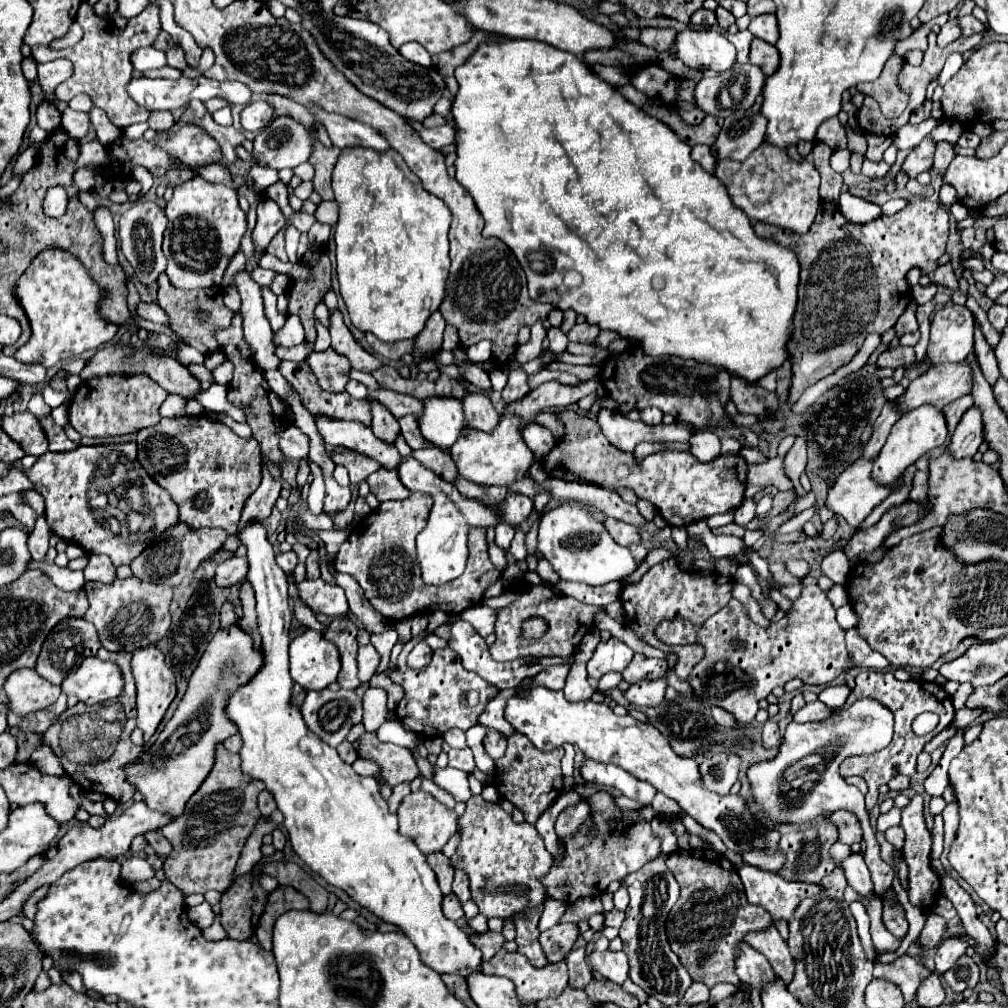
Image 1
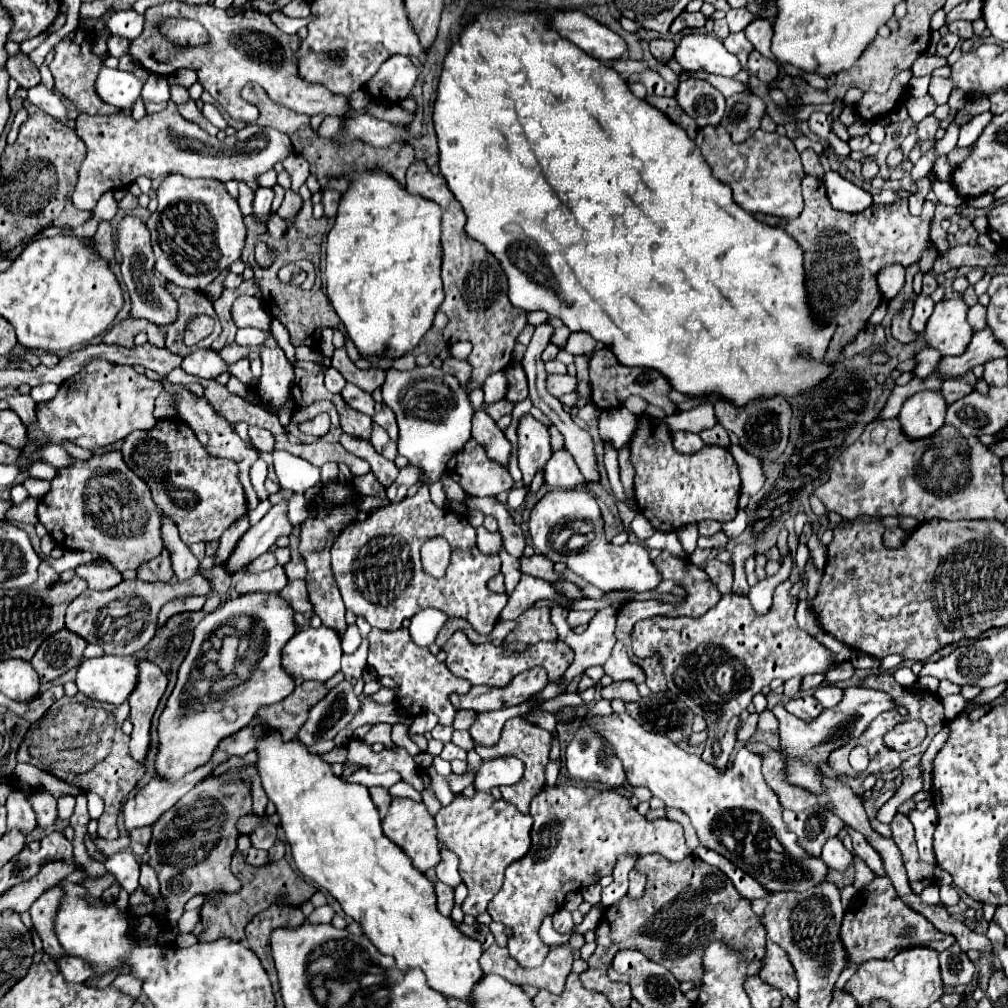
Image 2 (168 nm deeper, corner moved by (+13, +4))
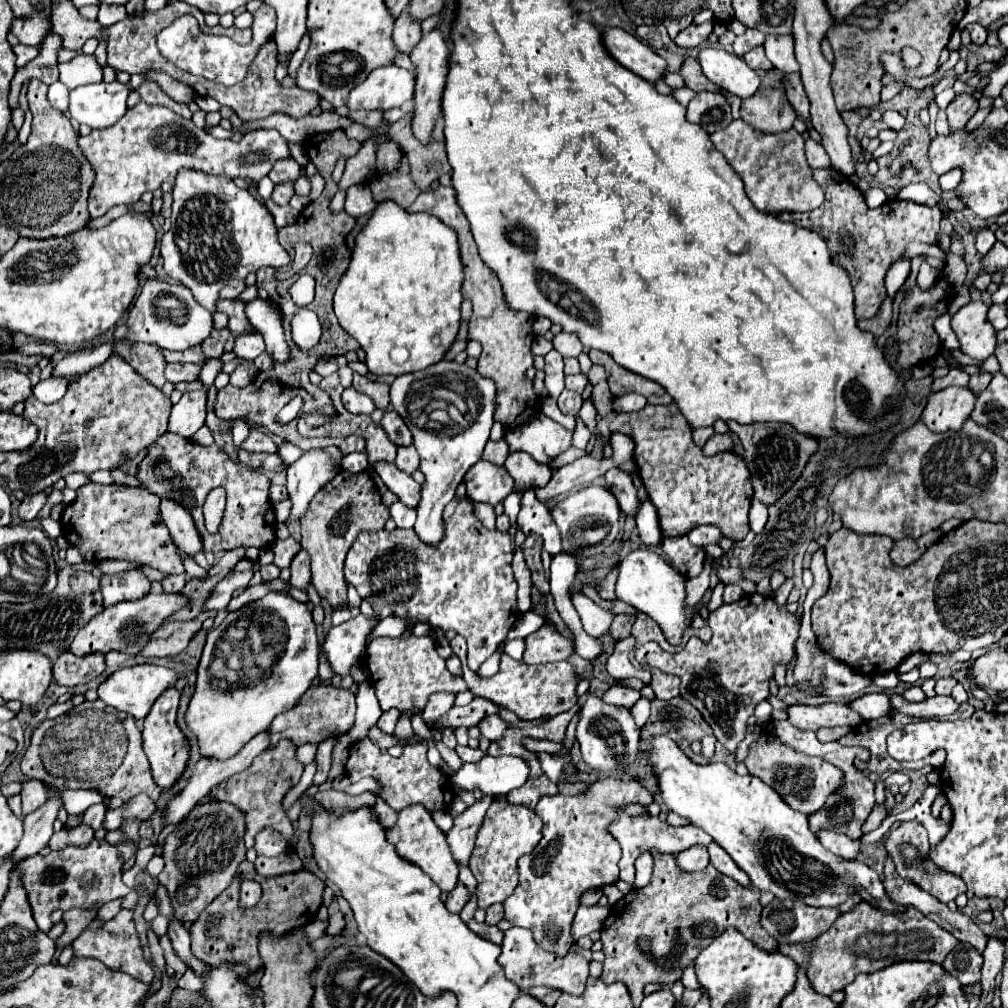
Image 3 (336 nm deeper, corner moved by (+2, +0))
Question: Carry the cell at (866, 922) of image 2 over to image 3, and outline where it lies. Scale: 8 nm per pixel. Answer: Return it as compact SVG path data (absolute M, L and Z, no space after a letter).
M861 901L853 911L843 913L835 925L815 941L811 951L805 951L801 945L783 943L778 943L778 950L795 963L803 963L811 985L819 993L831 995L853 983L859 973L873 973L899 961L943 963L957 943L949 931L943 931L943 927L927 919L919 909L907 905L903 913L885 913Z

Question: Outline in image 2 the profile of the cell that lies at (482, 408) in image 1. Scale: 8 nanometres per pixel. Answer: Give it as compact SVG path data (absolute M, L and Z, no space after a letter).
M478 411L472 419L472 437L486 449L492 461L500 463L502 467L508 467L508 461L512 455L512 443L498 429L494 419L484 411Z

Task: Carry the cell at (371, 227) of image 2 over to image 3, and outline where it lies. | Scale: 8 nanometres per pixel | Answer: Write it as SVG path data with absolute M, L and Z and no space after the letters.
M395 201L377 203L371 217L355 237L351 261L335 291L333 307L341 327L353 335L367 353L367 369L375 375L403 375L421 371L437 361L453 343L459 331L459 307L463 267L457 235L441 219L429 213L407 213Z

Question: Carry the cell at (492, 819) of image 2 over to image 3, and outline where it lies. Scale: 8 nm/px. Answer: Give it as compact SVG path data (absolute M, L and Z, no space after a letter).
M495 799L491 803L475 839L469 869L477 879L477 903L481 909L493 903L503 903L517 887L517 859L531 853L541 841L541 819L523 805L513 805L509 801Z

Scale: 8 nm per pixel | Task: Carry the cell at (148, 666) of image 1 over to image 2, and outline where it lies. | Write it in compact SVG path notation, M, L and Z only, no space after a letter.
M140 661L140 679L136 691L130 695L130 721L134 723L132 741L130 741L130 755L134 761L144 763L148 749L150 749L150 723L152 715L158 707L166 691L168 679L162 669L150 661Z

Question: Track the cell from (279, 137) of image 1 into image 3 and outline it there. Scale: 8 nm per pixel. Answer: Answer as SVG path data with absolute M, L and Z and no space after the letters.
M143 101L139 105L127 109L127 113L113 127L93 129L87 137L79 137L79 147L83 149L87 161L93 165L93 169L97 173L95 183L89 191L89 213L91 213L91 217L105 215L107 209L111 209L113 205L137 203L141 193L155 191L161 187L161 183L173 185L179 169L195 169L195 171L207 173L207 175L227 175L231 179L241 177L245 181L257 183L269 175L273 163L277 163L279 159L287 159L287 155L291 155L287 141L275 129L251 131L251 133L243 135L241 141L217 139L217 137L209 135L205 129L195 127L191 119L183 119L165 107L147 105Z

